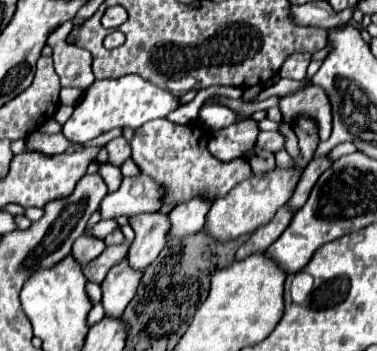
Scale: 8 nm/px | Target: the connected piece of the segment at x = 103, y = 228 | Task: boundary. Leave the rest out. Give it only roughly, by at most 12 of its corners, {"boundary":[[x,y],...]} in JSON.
{"boundary":[[116,219],[96,223],[96,231],[90,235],[104,239],[112,231],[120,229]]}

